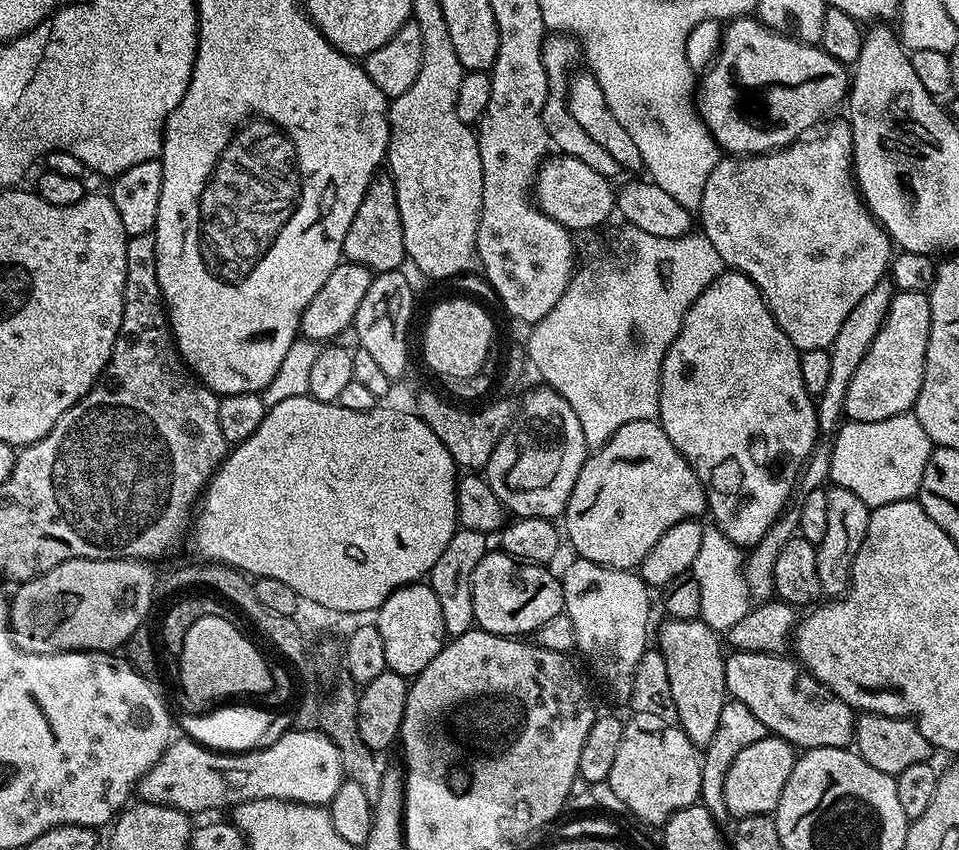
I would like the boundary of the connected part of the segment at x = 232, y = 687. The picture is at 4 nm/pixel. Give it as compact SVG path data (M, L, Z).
M207 616L198 618L198 622L190 626L190 634L186 634L186 642L178 657L180 688L190 698L199 702L220 702L224 700L223 696L244 696L247 692L259 694L271 686L270 664L232 623L231 619Z

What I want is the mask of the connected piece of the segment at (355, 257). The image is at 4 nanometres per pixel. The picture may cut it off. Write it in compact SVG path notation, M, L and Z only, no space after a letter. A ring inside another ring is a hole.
M377 174L370 182L366 198L362 198L362 206L358 206L358 214L354 214L350 230L346 230L343 259L349 264L366 266L373 274L395 272L401 267L400 263L405 263L402 222L398 214L398 194L394 194L391 176Z

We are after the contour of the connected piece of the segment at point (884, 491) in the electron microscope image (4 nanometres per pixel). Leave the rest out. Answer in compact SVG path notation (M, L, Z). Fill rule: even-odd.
M903 412L882 422L841 423L832 441L832 461L828 471L831 483L858 494L868 509L890 502L913 499L920 491L922 470L933 450L933 442L922 430L922 422L912 412Z

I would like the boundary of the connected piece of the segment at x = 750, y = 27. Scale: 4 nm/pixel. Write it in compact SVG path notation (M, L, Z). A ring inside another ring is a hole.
M747 15L727 21L724 36L720 40L720 50L712 65L699 77L694 99L700 119L712 131L712 137L725 153L733 157L761 156L764 152L787 148L805 134L811 133L819 120L827 121L833 115L831 112L839 104L841 107L845 103L849 87L849 69L830 58L823 48L806 44L795 36L776 32L767 28L760 19Z

